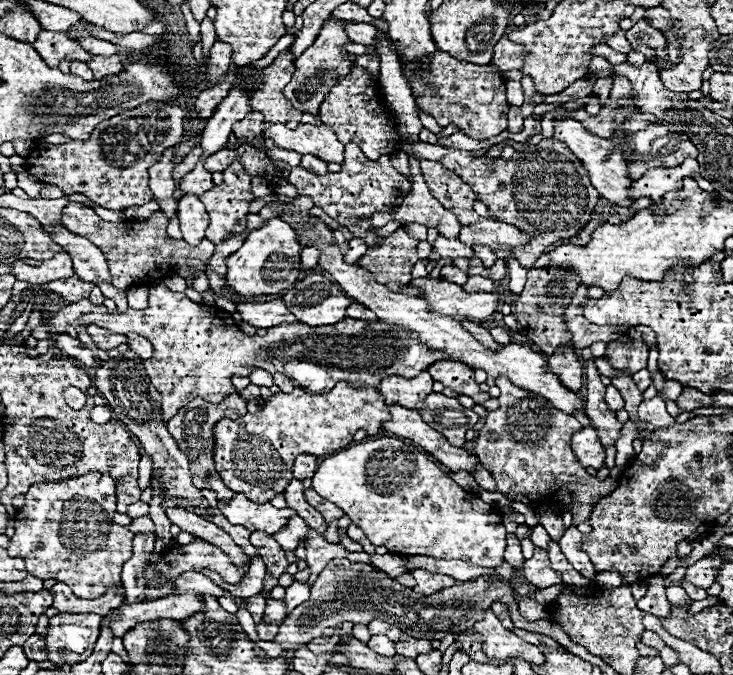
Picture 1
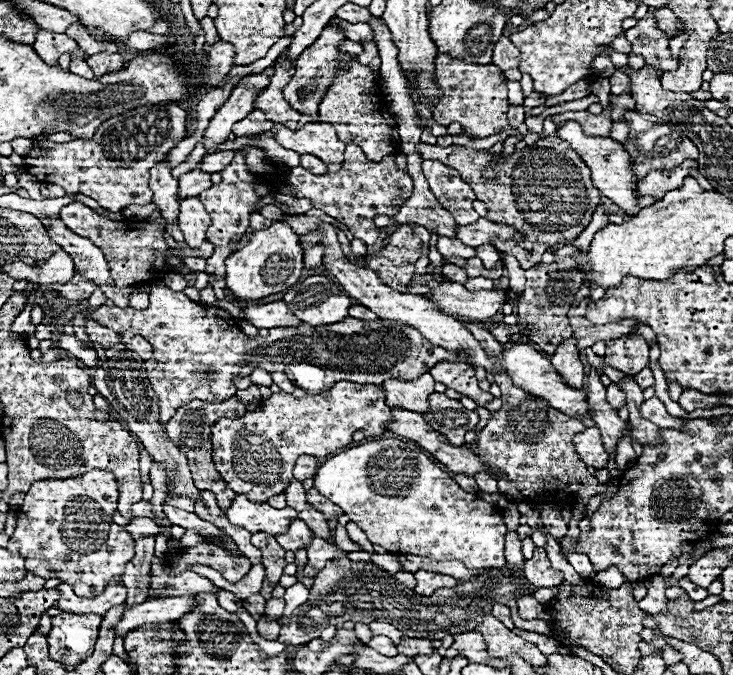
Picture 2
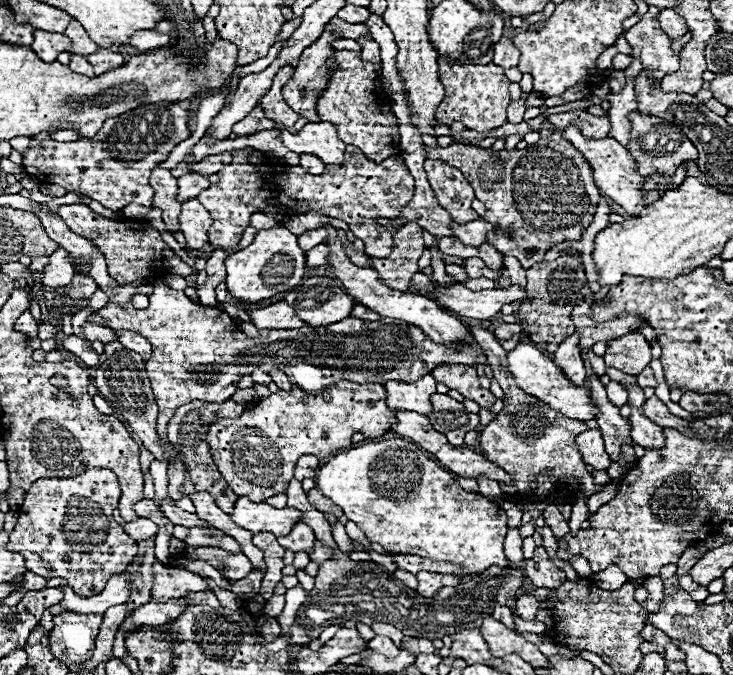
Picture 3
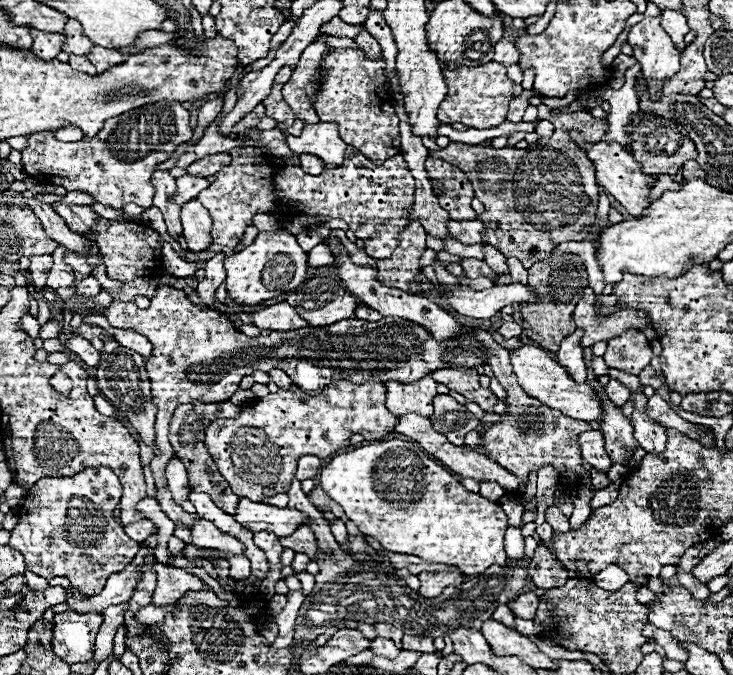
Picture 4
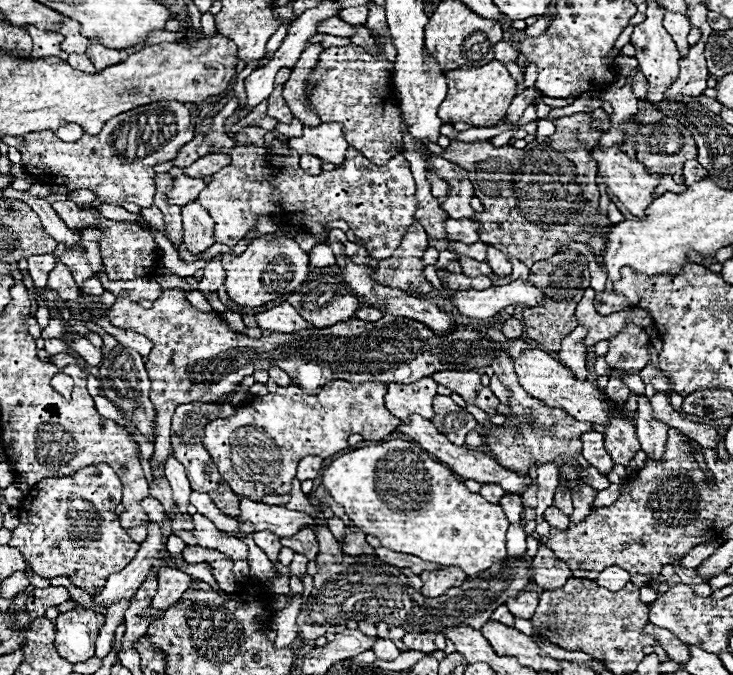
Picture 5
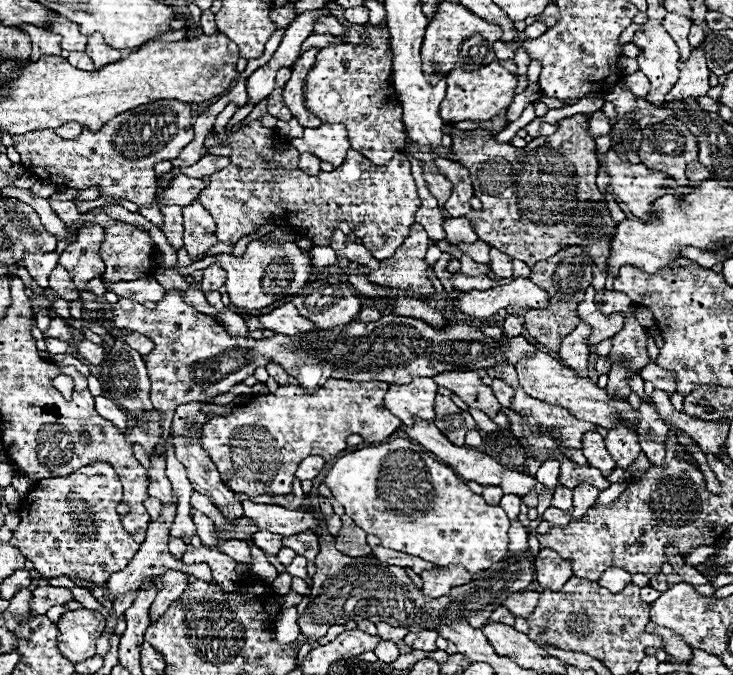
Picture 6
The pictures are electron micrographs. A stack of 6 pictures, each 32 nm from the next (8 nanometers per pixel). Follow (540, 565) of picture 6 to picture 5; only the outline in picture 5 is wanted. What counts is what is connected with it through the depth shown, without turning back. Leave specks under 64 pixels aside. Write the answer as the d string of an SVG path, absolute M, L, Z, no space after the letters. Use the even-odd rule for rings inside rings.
M540 546L538 548L538 554L536 558L532 560L532 566L530 566L530 572L534 574L534 582L540 586L540 588L562 588L566 584L566 580L572 576L570 572L570 566L560 560L550 548L546 546Z

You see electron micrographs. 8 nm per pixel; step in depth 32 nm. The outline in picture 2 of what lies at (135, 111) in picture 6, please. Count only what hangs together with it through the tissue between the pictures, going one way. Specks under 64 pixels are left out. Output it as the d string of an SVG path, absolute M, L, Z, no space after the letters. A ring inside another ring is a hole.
M160 102L108 118L90 140L58 144L50 142L48 136L36 136L32 138L30 152L24 156L24 168L40 182L58 184L70 194L90 196L110 212L122 212L130 204L144 206L152 202L152 190L148 186L150 168L162 162L166 152L186 138L186 120L186 110Z

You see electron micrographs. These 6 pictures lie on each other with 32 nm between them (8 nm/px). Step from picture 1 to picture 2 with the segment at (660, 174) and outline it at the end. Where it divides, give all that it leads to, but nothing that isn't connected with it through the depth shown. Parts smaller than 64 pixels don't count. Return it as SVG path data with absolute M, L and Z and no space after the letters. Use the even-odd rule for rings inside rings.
M686 160L682 162L678 168L674 168L672 172L660 172L660 170L652 170L644 180L640 180L638 184L638 194L646 196L652 194L658 198L664 196L664 192L668 192L670 188L680 188L684 178L690 174L690 168L696 168L696 160Z

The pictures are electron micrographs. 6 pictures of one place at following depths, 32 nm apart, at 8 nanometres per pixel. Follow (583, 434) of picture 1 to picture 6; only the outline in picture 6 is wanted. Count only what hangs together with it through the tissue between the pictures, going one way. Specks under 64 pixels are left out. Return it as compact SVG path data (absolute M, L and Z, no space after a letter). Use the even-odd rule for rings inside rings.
M586 432L584 436L584 448L582 448L586 460L590 466L598 468L604 476L610 476L612 470L616 468L614 458L610 456L610 452L606 450L604 444L604 436L600 436L598 432Z

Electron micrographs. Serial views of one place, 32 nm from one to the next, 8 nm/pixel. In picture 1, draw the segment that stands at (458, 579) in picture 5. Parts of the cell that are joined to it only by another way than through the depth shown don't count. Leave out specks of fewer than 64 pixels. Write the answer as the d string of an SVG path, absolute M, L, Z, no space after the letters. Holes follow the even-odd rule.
M418 568L418 572L412 572L412 576L418 582L414 586L414 592L418 592L422 596L430 596L442 588L450 588L456 584L456 580L450 576L434 576L434 572L426 572L422 568Z

